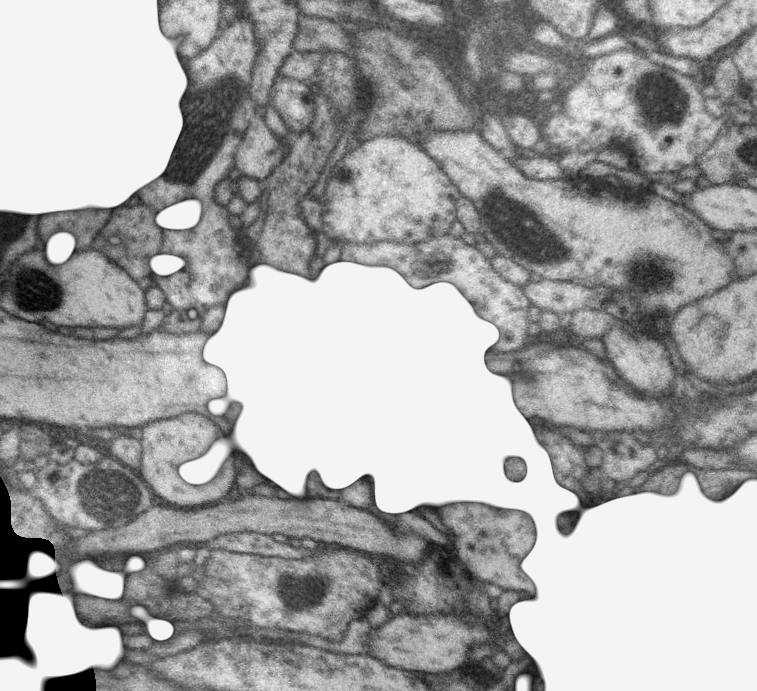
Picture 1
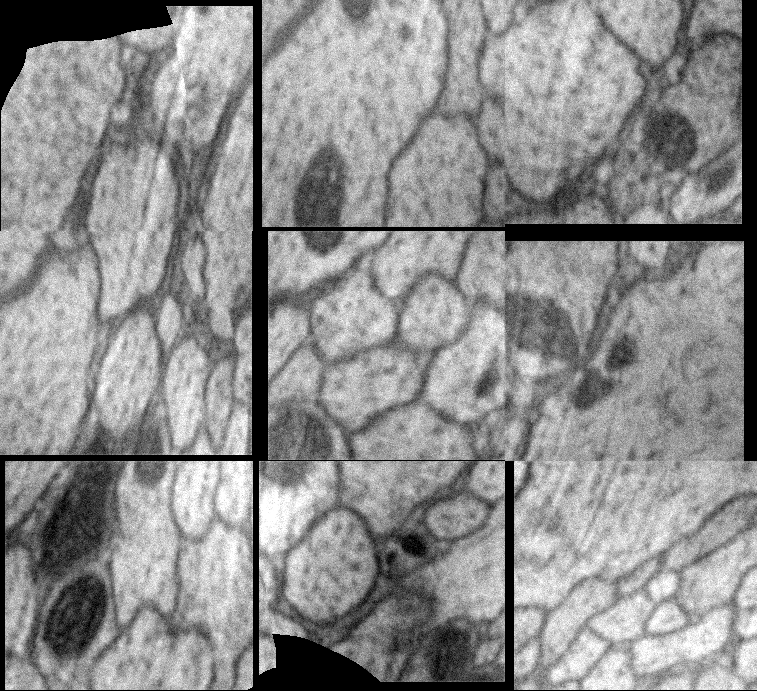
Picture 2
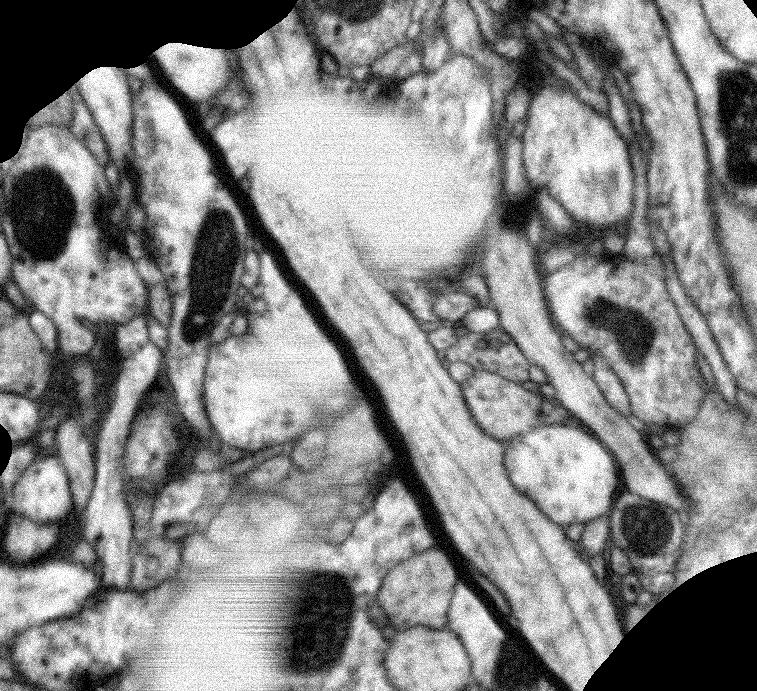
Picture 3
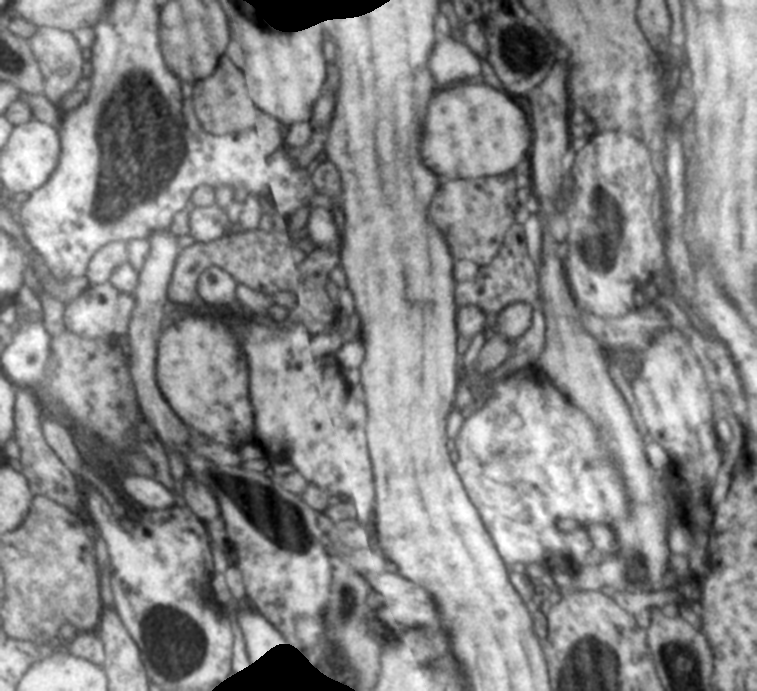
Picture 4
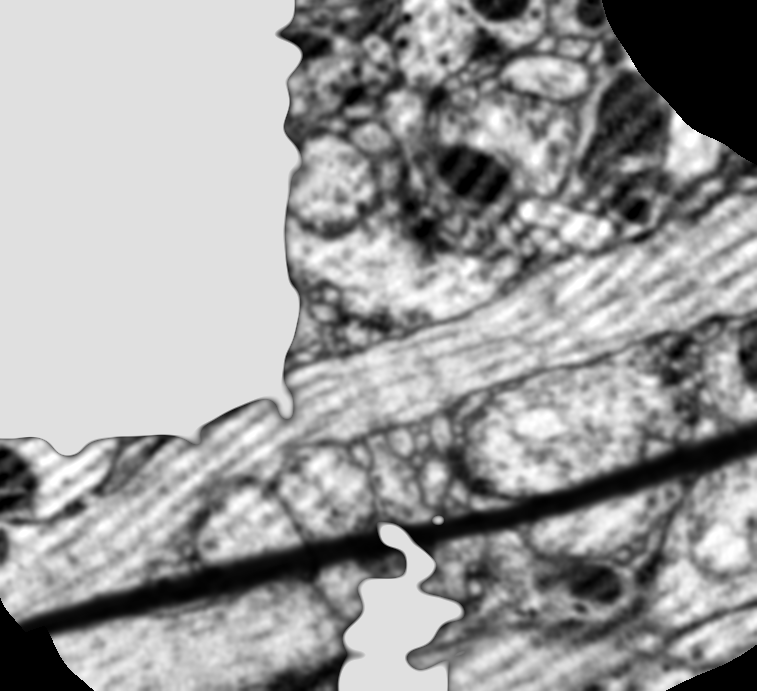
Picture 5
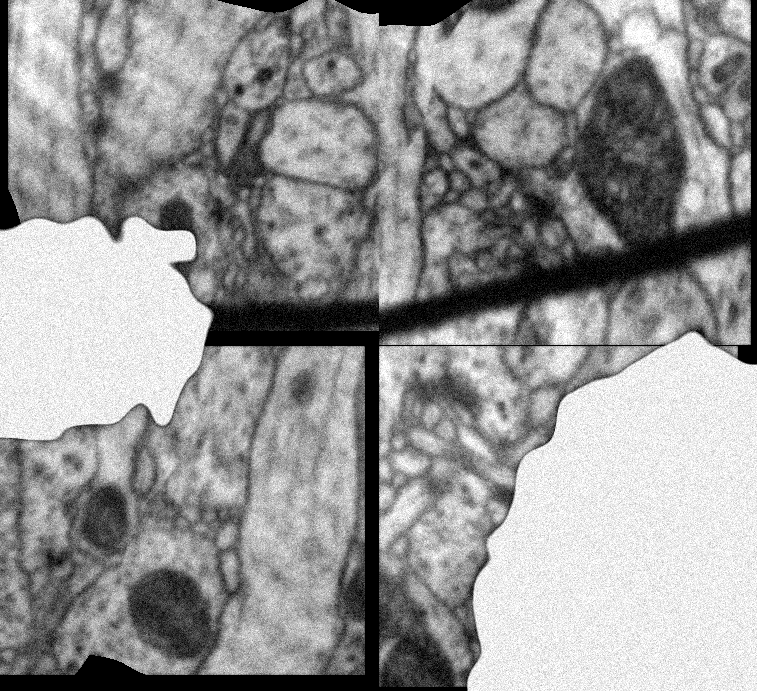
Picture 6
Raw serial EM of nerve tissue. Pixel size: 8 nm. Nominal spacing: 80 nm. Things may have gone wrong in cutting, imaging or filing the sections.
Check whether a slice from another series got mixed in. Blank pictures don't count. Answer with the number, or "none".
2

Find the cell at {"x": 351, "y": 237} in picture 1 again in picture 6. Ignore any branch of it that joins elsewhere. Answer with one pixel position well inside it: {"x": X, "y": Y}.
{"x": 561, "y": 340}

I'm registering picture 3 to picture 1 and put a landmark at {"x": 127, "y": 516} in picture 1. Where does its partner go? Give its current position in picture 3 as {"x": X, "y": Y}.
{"x": 654, "y": 505}

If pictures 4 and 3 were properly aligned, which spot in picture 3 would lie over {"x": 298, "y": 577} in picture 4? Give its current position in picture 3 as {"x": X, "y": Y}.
{"x": 194, "y": 184}

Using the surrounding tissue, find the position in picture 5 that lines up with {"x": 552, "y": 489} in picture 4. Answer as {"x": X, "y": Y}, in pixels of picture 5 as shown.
{"x": 601, "y": 439}

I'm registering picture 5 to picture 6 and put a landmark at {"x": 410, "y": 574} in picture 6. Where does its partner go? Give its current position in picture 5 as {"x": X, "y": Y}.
{"x": 574, "y": 172}

